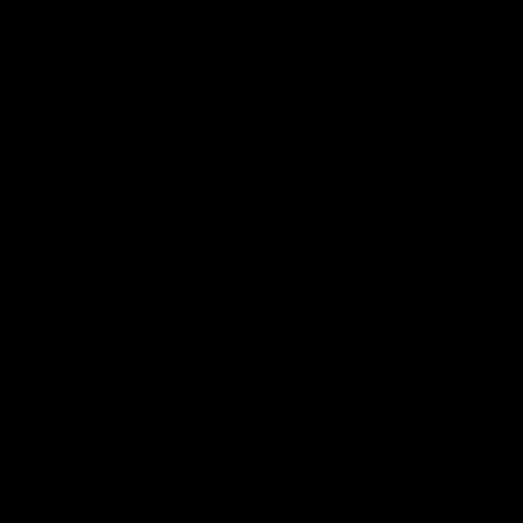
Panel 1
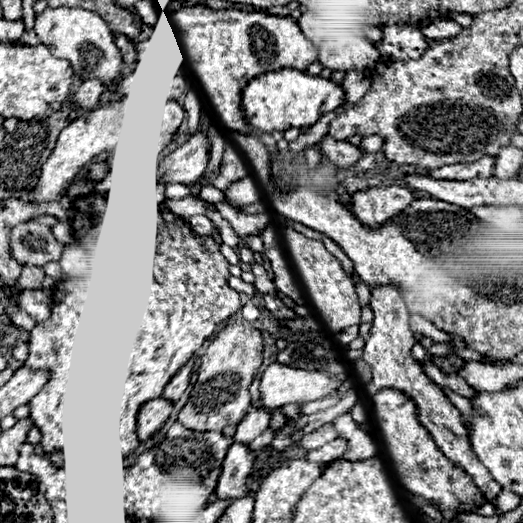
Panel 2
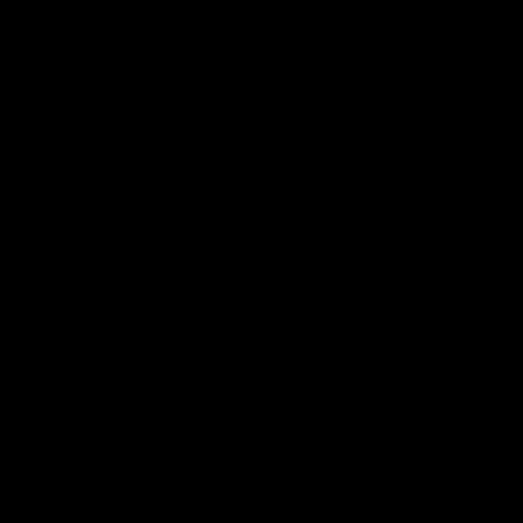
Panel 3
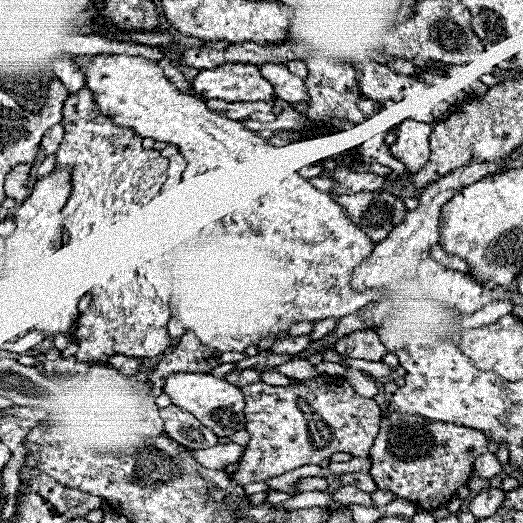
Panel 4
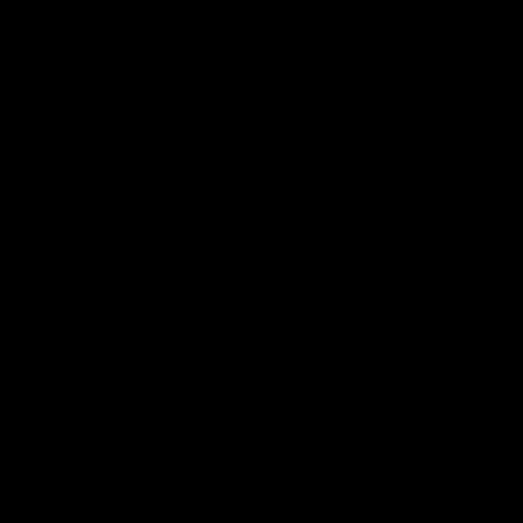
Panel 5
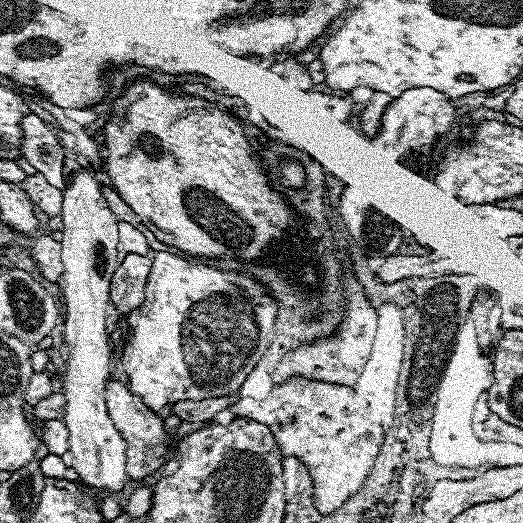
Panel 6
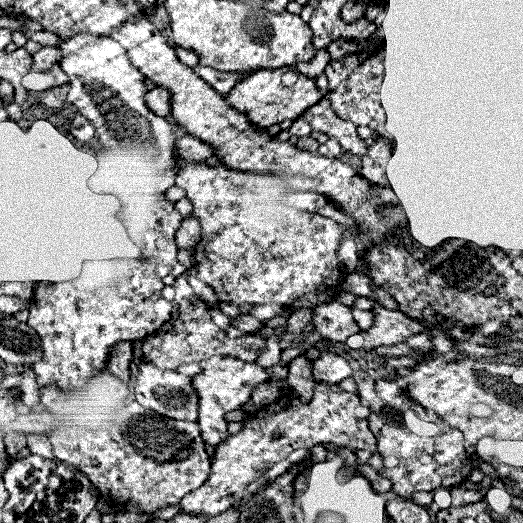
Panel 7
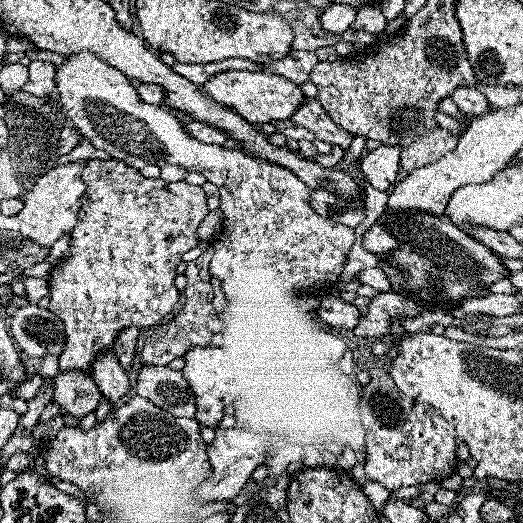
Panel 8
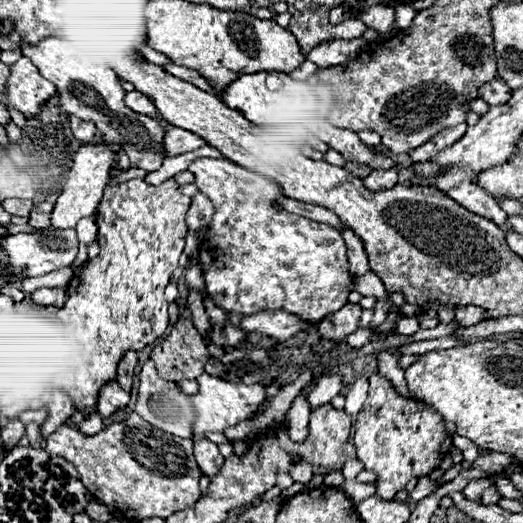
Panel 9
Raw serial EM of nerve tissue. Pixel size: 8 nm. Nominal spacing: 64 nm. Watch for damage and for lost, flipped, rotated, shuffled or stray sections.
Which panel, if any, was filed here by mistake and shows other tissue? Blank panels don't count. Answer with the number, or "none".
6

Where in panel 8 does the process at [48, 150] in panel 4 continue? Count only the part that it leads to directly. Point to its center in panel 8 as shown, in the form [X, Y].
[68, 140]

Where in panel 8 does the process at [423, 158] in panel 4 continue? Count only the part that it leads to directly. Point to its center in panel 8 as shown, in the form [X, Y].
[382, 167]

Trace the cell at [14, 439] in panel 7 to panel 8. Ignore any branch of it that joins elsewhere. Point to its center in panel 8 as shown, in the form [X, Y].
[18, 464]

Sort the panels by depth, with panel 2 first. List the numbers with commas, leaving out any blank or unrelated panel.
2, 9, 7, 8, 4

